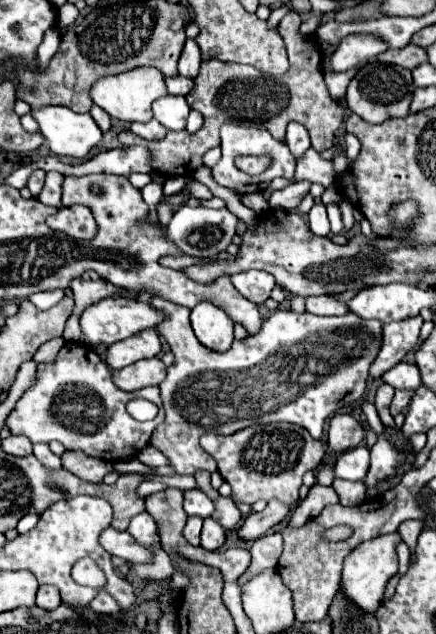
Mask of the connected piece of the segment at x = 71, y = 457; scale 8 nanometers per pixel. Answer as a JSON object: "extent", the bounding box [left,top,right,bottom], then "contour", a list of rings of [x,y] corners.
{"extent":[61,452,113,482],"contour":[[[65,452],[61,456],[63,460],[63,468],[69,470],[71,474],[75,474],[77,478],[85,480],[85,482],[103,482],[105,474],[113,472],[113,466],[105,460],[99,458],[91,458],[83,452]]]}

